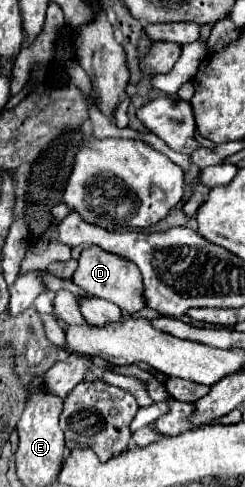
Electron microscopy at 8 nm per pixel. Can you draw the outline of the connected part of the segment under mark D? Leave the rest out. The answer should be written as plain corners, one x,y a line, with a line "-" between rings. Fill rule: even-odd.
86,247
80,253
78,259
78,269
72,275
72,281
80,285
84,291
88,291
94,297
112,301
120,305
124,313
132,313
132,309
142,309
144,307
144,297
142,297
142,277
136,265
130,261
124,261
122,257
116,257
114,253
108,253
100,247

